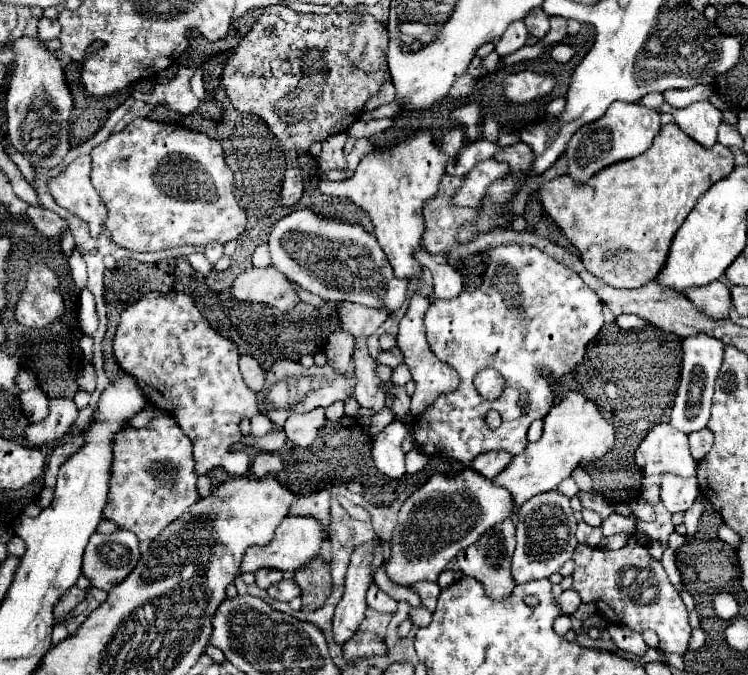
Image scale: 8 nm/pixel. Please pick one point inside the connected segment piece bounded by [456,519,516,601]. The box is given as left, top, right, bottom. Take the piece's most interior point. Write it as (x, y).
(489, 560)

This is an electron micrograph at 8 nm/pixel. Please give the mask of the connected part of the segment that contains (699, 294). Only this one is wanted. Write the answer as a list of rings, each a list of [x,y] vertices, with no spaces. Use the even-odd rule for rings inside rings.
[[[712,283],[712,285],[706,285],[706,287],[688,289],[684,295],[704,315],[714,317],[714,319],[728,319],[728,313],[730,313],[730,307],[732,307],[732,301],[730,301],[732,297],[730,297],[730,289],[724,283]]]

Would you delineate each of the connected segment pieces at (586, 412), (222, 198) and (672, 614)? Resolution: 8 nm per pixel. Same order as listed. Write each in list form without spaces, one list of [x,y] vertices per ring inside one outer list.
[[[568,391],[544,417],[544,433],[538,441],[528,443],[524,453],[516,455],[512,463],[494,479],[496,485],[506,487],[512,493],[514,505],[520,507],[524,501],[538,493],[554,491],[558,485],[572,475],[582,461],[596,461],[608,453],[616,443],[616,429],[604,419],[600,407],[586,399],[578,391]]]
[[[134,119],[132,123],[126,125],[124,131],[114,133],[108,137],[108,141],[104,141],[102,145],[92,149],[92,185],[94,189],[100,193],[100,197],[104,199],[106,207],[108,207],[108,219],[106,219],[106,229],[112,233],[112,239],[116,245],[124,247],[124,249],[132,249],[132,251],[162,251],[162,249],[170,249],[170,247],[178,247],[178,245],[208,245],[212,241],[232,241],[238,239],[238,235],[246,229],[244,227],[244,209],[240,209],[240,203],[234,195],[234,173],[228,167],[226,159],[224,159],[224,151],[220,147],[220,143],[216,139],[210,139],[204,133],[186,129],[182,125],[176,123],[158,123],[158,121],[150,121],[150,119]]]
[[[634,537],[618,551],[600,551],[598,547],[578,545],[574,549],[574,585],[572,589],[582,597],[584,603],[596,603],[606,619],[612,623],[622,623],[632,631],[652,629],[660,643],[658,649],[664,653],[684,655],[688,649],[688,639],[692,627],[688,625],[688,611],[682,603],[678,591],[668,581],[668,575],[660,561],[650,557],[646,547],[642,547]]]

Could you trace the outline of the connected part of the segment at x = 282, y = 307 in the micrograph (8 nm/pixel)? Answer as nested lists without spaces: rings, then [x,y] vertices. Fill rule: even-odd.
[[[252,267],[240,273],[230,287],[230,297],[234,301],[266,303],[278,311],[290,311],[298,303],[298,295],[294,293],[290,281],[274,267]]]

